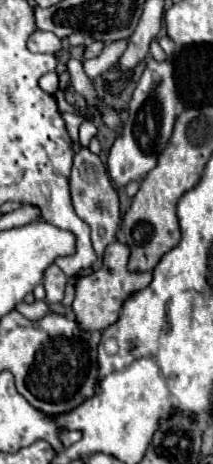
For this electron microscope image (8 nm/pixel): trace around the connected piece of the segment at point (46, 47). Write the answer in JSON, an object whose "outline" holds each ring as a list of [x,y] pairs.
{"outline":[[[35,31],[31,33],[27,47],[29,51],[35,51],[35,53],[55,53],[61,49],[61,39],[47,31]]]}

